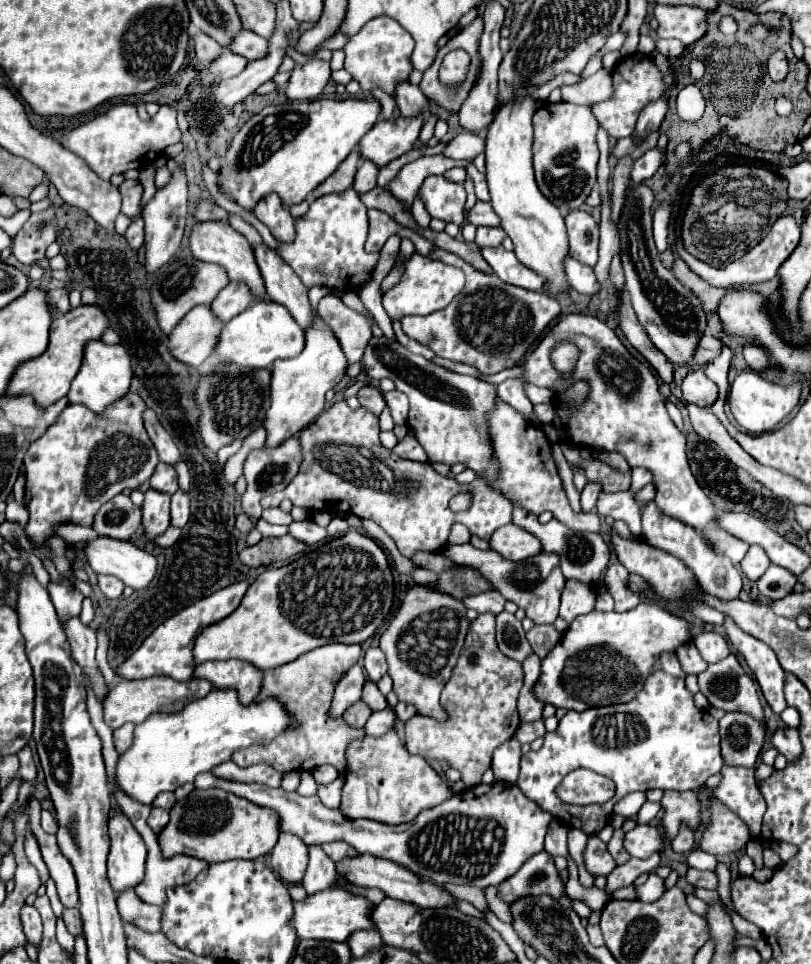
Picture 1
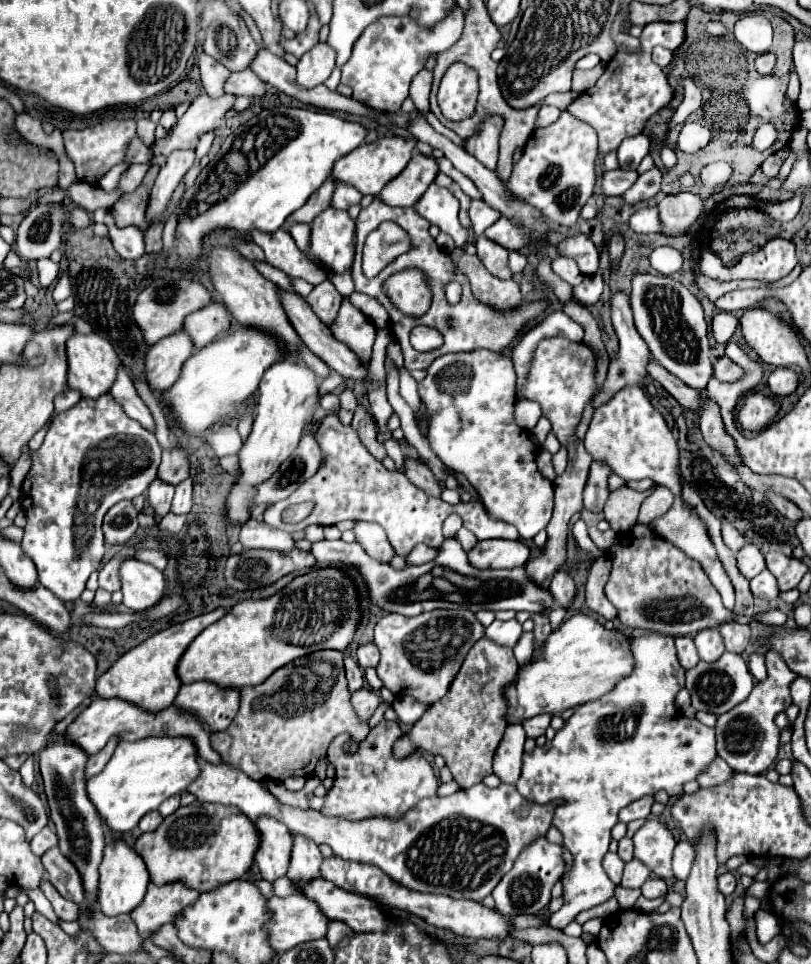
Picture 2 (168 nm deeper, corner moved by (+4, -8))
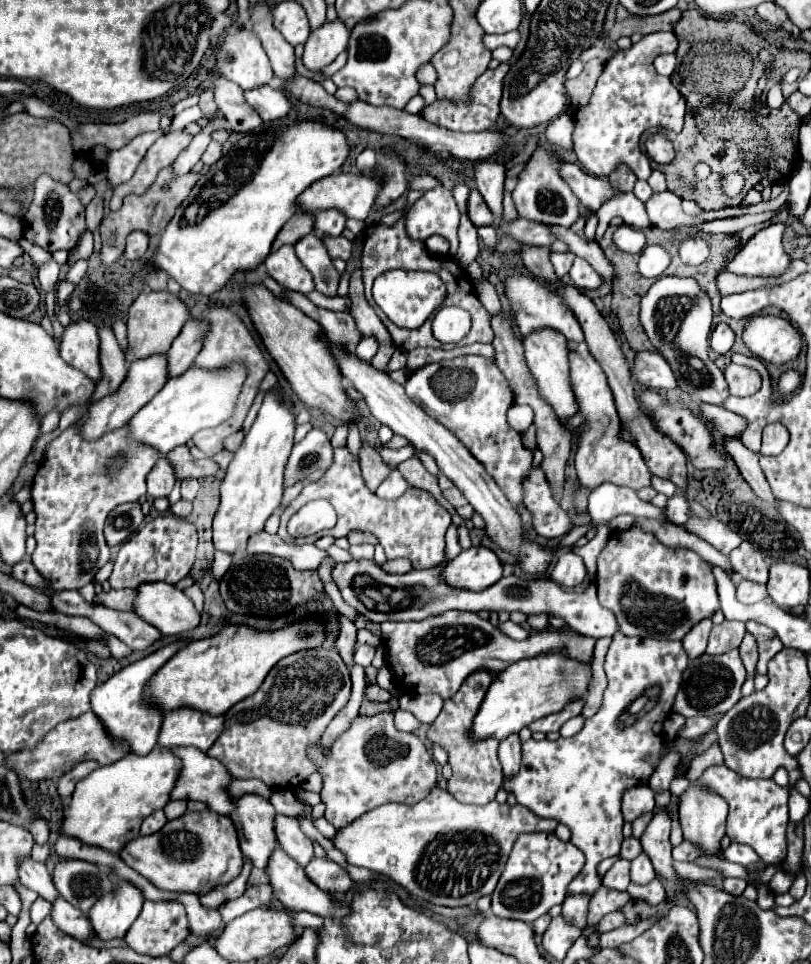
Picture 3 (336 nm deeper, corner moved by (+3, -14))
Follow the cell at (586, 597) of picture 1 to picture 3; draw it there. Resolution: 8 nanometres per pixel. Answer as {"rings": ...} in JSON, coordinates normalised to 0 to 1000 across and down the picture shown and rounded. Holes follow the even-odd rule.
{"rings":[[[699,572],[694,574],[687,584],[684,584],[684,590],[679,594],[679,601],[684,605],[689,605],[692,609],[697,611],[707,611],[711,609],[719,601],[721,601],[721,586],[719,586],[719,580],[714,576],[709,576],[707,572]]]}

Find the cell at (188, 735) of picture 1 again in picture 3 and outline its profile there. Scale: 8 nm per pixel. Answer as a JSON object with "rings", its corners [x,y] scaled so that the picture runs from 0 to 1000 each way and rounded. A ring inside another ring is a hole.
{"rings":[[[191,775],[184,783],[157,783],[132,796],[117,798],[112,804],[100,808],[92,814],[92,821],[78,839],[78,854],[75,854],[75,866],[92,868],[107,877],[125,879],[137,885],[147,885],[162,870],[171,868],[174,854],[181,845],[186,845],[194,839],[201,839],[208,831],[211,816],[216,814],[216,808],[221,804],[221,787],[206,777],[206,775]]]}

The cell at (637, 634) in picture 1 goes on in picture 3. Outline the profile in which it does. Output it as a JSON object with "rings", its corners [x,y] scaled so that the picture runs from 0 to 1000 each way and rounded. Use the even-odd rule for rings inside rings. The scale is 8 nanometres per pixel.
{"rings":[[[665,679],[660,684],[645,684],[633,688],[620,698],[608,702],[600,721],[578,756],[586,769],[613,767],[620,769],[633,760],[640,760],[655,748],[687,740],[704,725],[721,723],[729,706],[729,692],[714,686],[704,686],[697,679]]]}

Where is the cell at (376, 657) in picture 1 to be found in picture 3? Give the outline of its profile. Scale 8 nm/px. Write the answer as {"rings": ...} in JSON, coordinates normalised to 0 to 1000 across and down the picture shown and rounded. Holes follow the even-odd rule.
{"rings":[[[443,669],[440,675],[438,675],[438,686],[448,692],[455,692],[457,686],[462,682],[462,671],[455,671],[455,669]]]}

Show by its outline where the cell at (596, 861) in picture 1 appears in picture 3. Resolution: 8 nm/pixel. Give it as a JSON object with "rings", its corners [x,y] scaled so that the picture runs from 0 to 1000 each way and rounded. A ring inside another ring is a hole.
{"rings":[[[761,891],[756,895],[756,899],[746,906],[744,910],[744,918],[753,920],[753,922],[763,922],[763,924],[771,924],[773,918],[776,918],[776,901],[778,901],[778,893],[773,891]]]}

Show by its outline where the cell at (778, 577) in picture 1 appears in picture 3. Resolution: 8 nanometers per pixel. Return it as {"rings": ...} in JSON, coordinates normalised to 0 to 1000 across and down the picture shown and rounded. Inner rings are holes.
{"rings":[[[914,603],[909,607],[909,621],[914,626],[933,626],[933,623],[943,623],[946,621],[946,613],[943,607],[936,605],[926,605],[926,603]]]}

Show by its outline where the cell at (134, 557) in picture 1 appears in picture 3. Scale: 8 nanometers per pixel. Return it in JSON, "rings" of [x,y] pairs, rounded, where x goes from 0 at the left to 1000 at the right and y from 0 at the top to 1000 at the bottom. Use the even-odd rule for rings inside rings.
{"rings":[[[176,605],[169,613],[166,636],[203,661],[223,659],[248,646],[248,636],[223,611],[206,605]]]}

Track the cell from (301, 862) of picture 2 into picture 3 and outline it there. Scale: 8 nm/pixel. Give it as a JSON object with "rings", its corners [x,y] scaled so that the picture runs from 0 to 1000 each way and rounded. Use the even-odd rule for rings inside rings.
{"rings":[[[339,843],[337,856],[344,879],[349,879],[349,883],[359,887],[359,891],[364,891],[371,899],[376,899],[386,891],[386,872],[371,862],[369,850]]]}

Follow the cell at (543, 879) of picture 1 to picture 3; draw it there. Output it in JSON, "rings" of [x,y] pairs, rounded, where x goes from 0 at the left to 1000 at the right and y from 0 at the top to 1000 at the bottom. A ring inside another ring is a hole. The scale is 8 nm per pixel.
{"rings":[[[645,864],[637,868],[630,887],[625,891],[623,904],[605,926],[608,949],[618,953],[640,953],[657,957],[672,949],[682,939],[692,939],[702,916],[714,908],[721,897],[721,887],[707,877],[692,872],[684,864]]]}

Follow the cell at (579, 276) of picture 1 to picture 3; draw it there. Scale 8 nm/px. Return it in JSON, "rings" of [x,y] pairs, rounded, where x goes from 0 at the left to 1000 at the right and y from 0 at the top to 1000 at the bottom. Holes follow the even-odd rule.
{"rings":[[[679,262],[677,269],[679,269],[679,273],[682,273],[684,285],[687,285],[689,289],[694,289],[694,287],[702,283],[709,265],[707,265],[707,262]]]}

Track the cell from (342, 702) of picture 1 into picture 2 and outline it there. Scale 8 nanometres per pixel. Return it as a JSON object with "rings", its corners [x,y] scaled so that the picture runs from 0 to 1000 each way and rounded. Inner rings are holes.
{"rings":[[[427,679],[427,684],[424,684],[424,692],[427,692],[429,717],[432,717],[432,719],[439,719],[439,717],[446,715],[446,711],[449,711],[449,694],[446,694],[432,679]]]}

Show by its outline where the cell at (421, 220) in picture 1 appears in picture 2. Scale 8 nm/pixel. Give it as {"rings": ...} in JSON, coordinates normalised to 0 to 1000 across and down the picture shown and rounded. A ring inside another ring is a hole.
{"rings":[[[510,157],[501,175],[486,184],[471,198],[471,209],[486,215],[510,215],[515,204],[520,204],[523,196],[538,186],[540,169],[533,163]]]}

